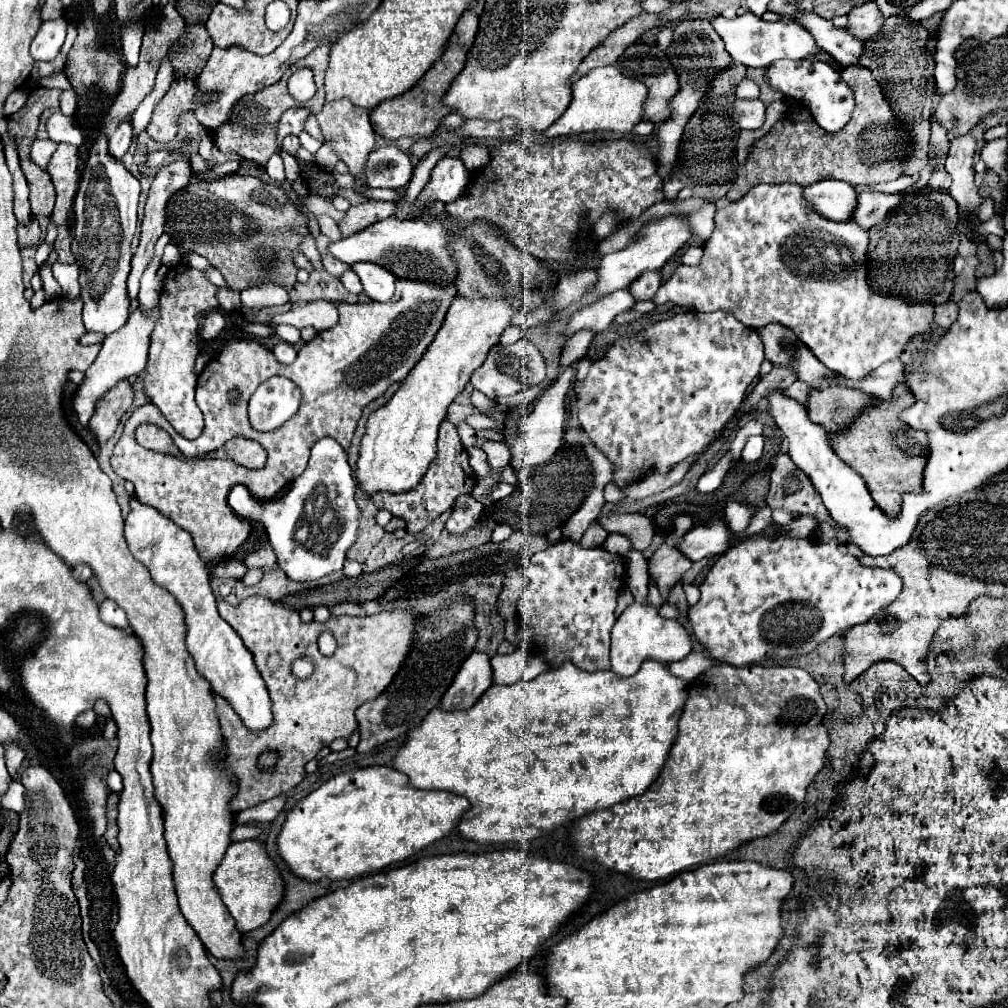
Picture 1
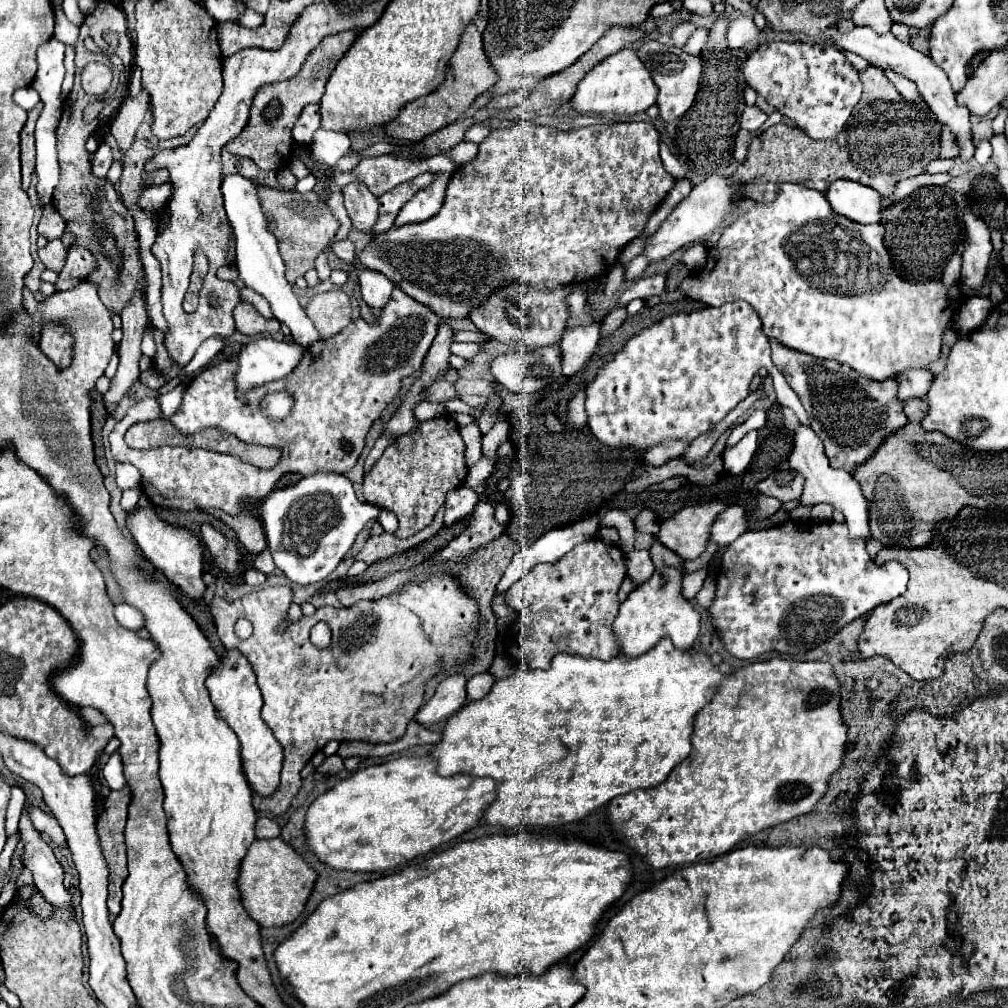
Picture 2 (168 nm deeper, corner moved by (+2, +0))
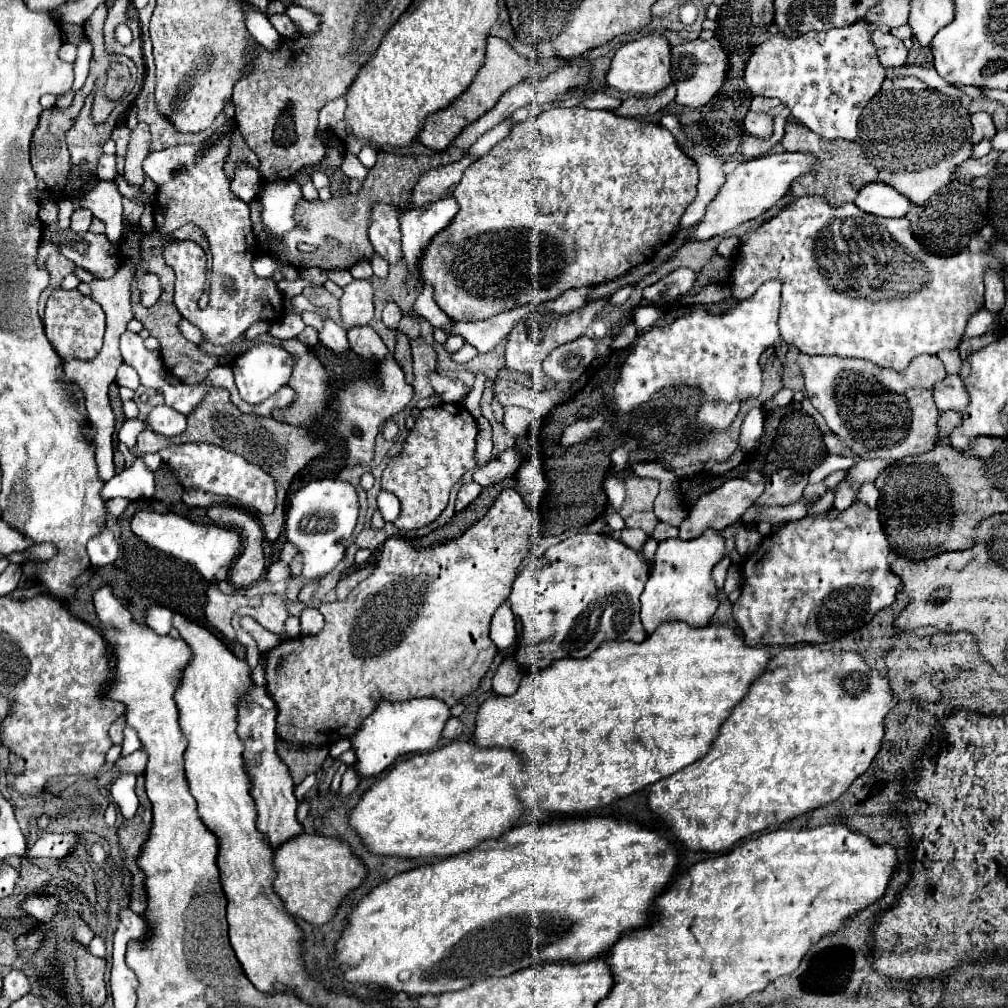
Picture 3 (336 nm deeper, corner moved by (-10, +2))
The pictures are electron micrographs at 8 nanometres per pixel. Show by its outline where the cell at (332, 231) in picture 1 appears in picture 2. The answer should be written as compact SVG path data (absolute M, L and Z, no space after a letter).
M349 239L335 241L335 243L331 245L331 249L333 249L333 253L335 253L339 259L343 259L343 261L347 261L347 263L355 261L355 247L353 247L353 243L351 243Z

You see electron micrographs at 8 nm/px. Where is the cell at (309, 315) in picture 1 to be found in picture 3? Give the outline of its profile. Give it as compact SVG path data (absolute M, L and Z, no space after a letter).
M369 279L351 281L343 289L341 297L341 315L343 321L351 327L367 325L373 317L373 285Z

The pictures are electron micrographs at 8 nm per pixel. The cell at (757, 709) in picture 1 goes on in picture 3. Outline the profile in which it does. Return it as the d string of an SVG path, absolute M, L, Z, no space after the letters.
M805 645L801 649L783 649L781 653L777 653L769 665L767 671L751 685L749 693L743 697L743 701L731 711L729 719L721 725L719 729L719 737L713 741L709 753L705 757L701 757L699 761L695 761L693 765L681 769L679 773L657 781L655 785L649 787L649 807L653 809L653 813L657 813L663 821L667 821L667 827L675 833L675 837L691 851L711 851L711 853L719 853L719 851L729 851L735 843L751 837L753 833L759 833L763 829L769 829L771 825L777 827L789 819L795 819L803 813L809 813L817 807L823 807L835 799L839 799L847 787L859 777L863 775L871 761L875 759L875 755L881 749L881 739L885 735L885 717L889 713L889 709L895 707L897 703L897 695L893 693L893 689L889 687L889 679L883 677L879 671L871 669L865 661L863 655L857 651L843 651L843 649L817 649L815 645Z

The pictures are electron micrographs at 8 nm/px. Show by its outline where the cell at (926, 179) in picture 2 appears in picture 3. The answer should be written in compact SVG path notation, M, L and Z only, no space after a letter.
M991 151L989 155L985 155L985 157L981 157L981 159L969 159L969 161L965 161L965 163L959 167L959 171L961 171L959 181L961 181L961 183L971 183L973 179L987 175L987 173L997 165L997 161L999 161L1001 155L1003 155L1001 151Z

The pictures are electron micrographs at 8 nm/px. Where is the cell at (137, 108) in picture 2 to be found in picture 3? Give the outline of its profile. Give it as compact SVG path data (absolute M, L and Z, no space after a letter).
M139 123L129 139L127 147L127 157L125 157L125 179L129 185L141 187L143 185L143 169L141 163L143 159L151 153L151 133L145 123Z

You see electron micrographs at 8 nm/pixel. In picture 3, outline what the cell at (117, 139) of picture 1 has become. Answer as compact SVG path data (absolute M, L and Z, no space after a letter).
M101 155L99 157L99 163L97 163L97 179L99 181L113 181L115 175L117 175L117 169L115 169L115 155Z

